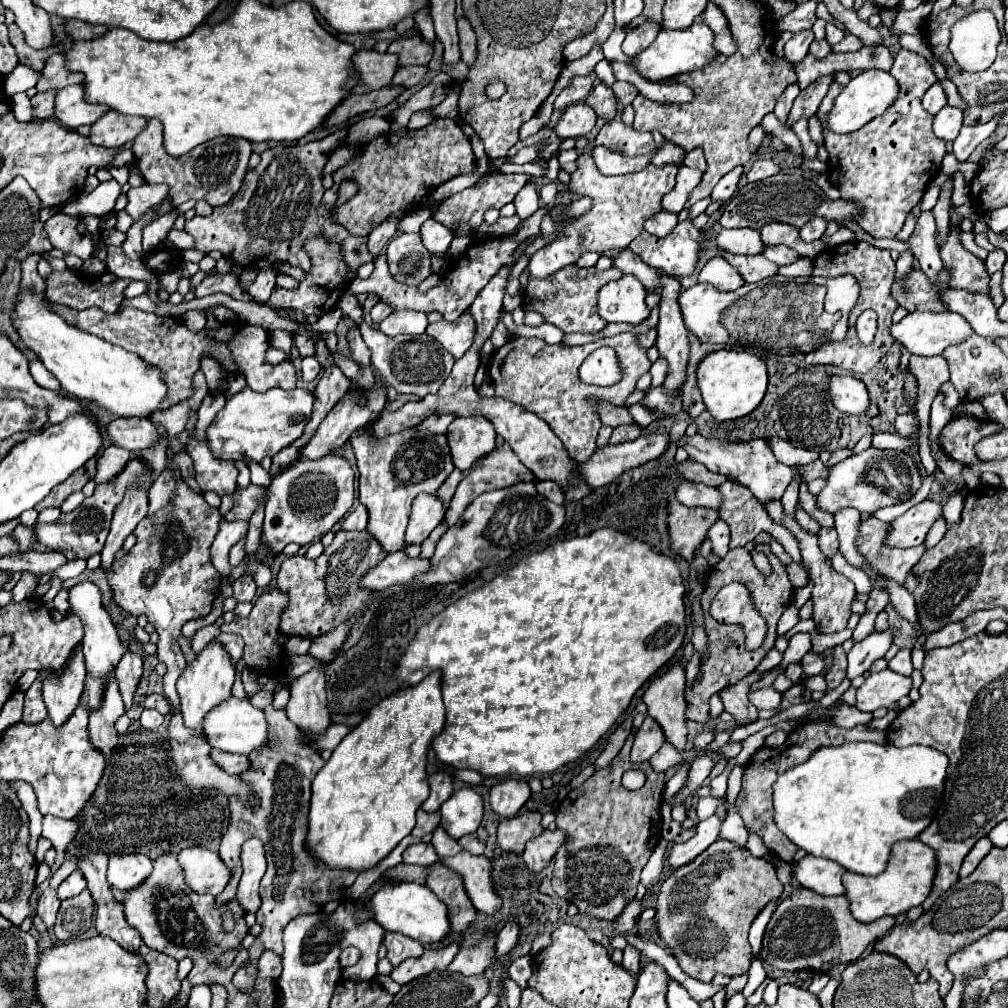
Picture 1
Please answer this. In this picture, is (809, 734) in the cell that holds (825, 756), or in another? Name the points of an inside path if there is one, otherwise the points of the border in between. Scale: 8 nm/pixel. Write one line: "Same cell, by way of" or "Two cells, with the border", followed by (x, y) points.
Two cells, with the border (773, 816), (773, 784), (784, 771), (807, 761), (810, 755), (820, 747), (838, 746), (849, 742), (878, 743)

